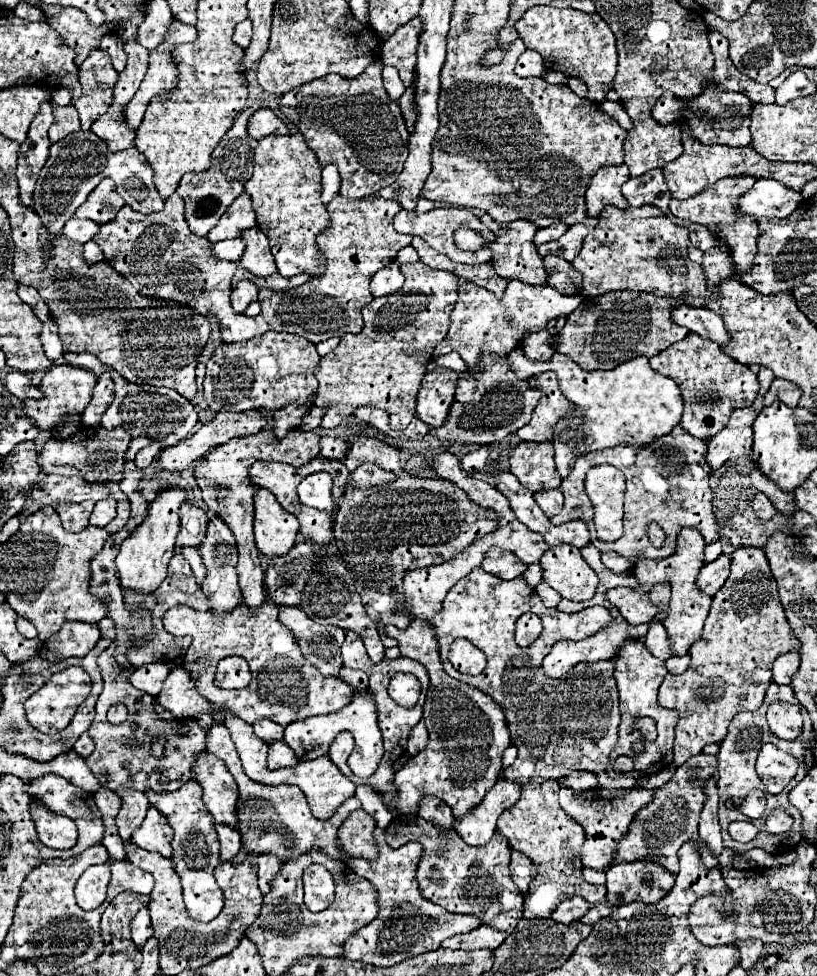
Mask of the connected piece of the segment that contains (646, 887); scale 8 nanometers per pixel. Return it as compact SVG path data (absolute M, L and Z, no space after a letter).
M617 863L607 869L607 903L619 907L633 901L657 903L673 887L675 879L659 863Z

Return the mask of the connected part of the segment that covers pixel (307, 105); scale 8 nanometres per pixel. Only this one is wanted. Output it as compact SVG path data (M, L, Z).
M377 61L369 65L365 73L359 75L359 79L343 79L341 75L325 75L323 79L313 79L297 89L287 91L277 101L281 113L287 119L291 119L291 123L299 129L309 149L317 155L321 169L329 163L337 165L341 181L343 181L341 195L345 195L347 199L371 197L381 187L391 185L401 173L401 167L407 159L409 133L405 129L405 121L403 121L397 101L393 101L383 87L381 69L383 69L383 63Z

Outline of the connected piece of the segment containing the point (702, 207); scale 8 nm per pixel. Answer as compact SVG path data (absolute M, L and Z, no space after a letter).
M725 177L713 185L707 185L699 195L693 195L691 199L685 199L685 201L675 201L671 199L671 213L681 219L681 221L689 221L689 223L695 223L695 221L713 221L711 225L707 225L707 229L715 235L715 239L723 241L725 245L729 245L731 249L731 257L735 261L735 269L737 271L745 271L751 267L753 263L753 257L755 257L755 251L757 251L757 221L755 219L749 219L749 217L737 217L737 207L735 207L735 201L739 195L743 195L745 191L749 191L753 187L755 179L753 177Z

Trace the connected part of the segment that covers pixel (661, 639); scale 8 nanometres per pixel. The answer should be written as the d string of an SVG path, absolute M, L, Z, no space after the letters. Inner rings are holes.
M654 619L649 623L649 631L644 637L644 642L647 649L653 649L655 657L657 659L669 659L669 641L667 641L667 631L661 623L657 623Z

